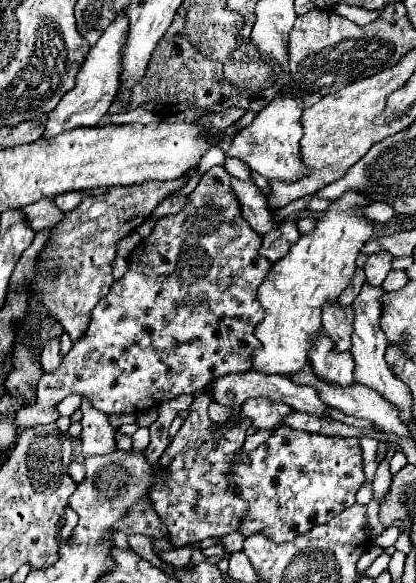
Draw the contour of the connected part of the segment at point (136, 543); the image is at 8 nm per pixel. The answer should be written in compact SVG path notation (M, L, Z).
M130 535L130 537L128 537L128 545L130 545L132 551L136 551L136 553L138 553L142 559L146 559L148 563L152 563L152 565L156 565L156 567L162 565L162 561L160 561L160 557L154 553L148 537L144 537L144 535Z

